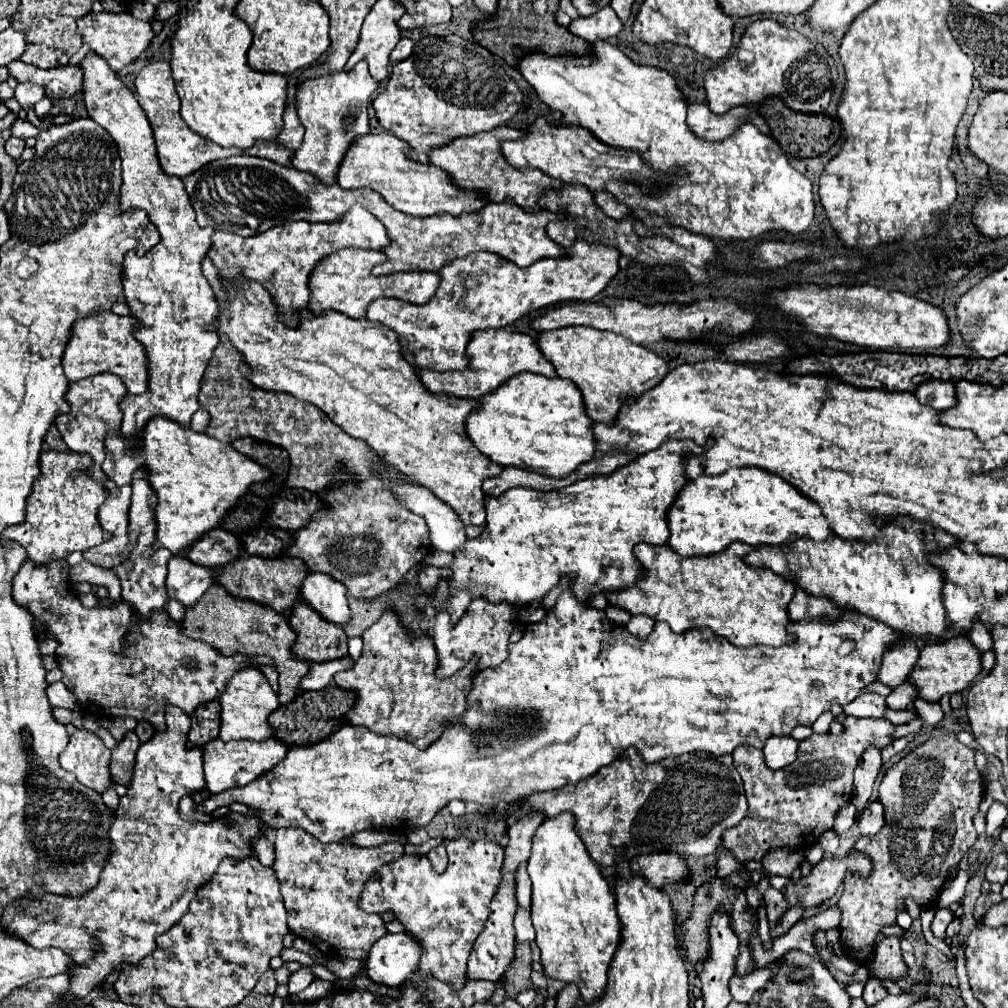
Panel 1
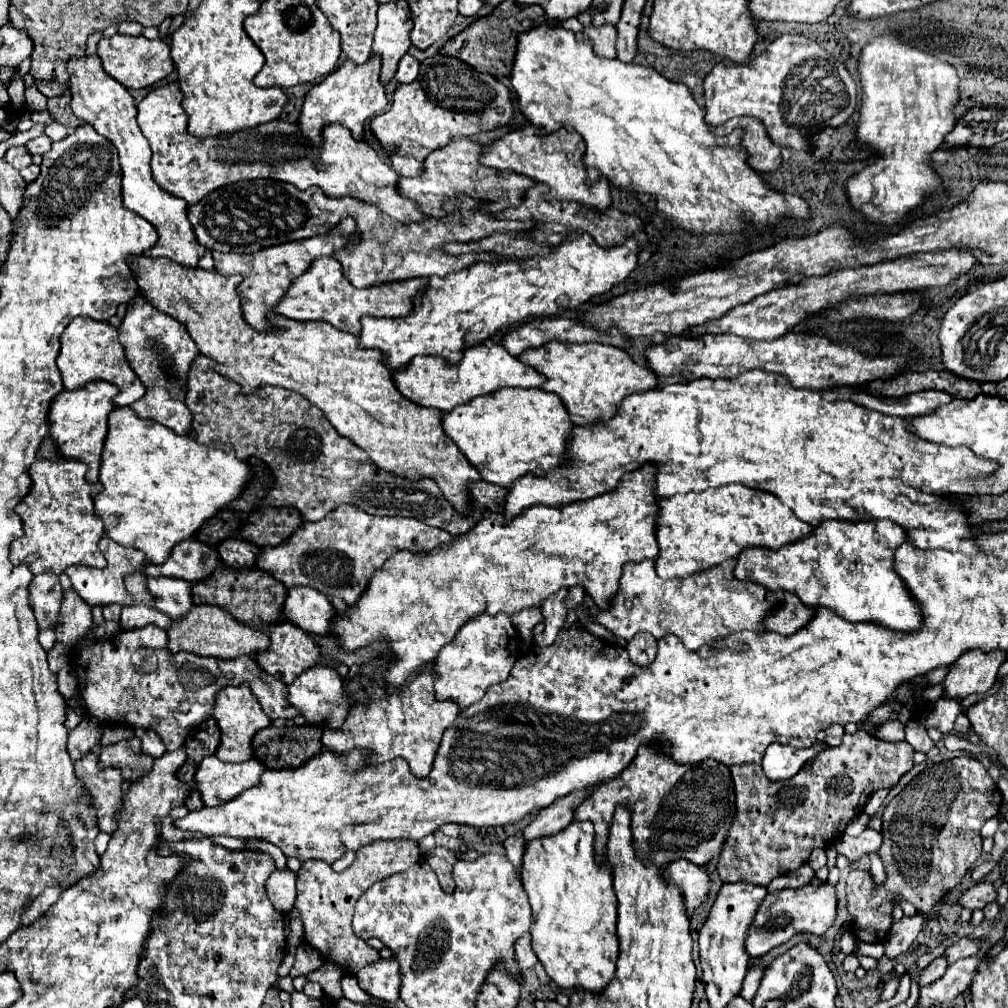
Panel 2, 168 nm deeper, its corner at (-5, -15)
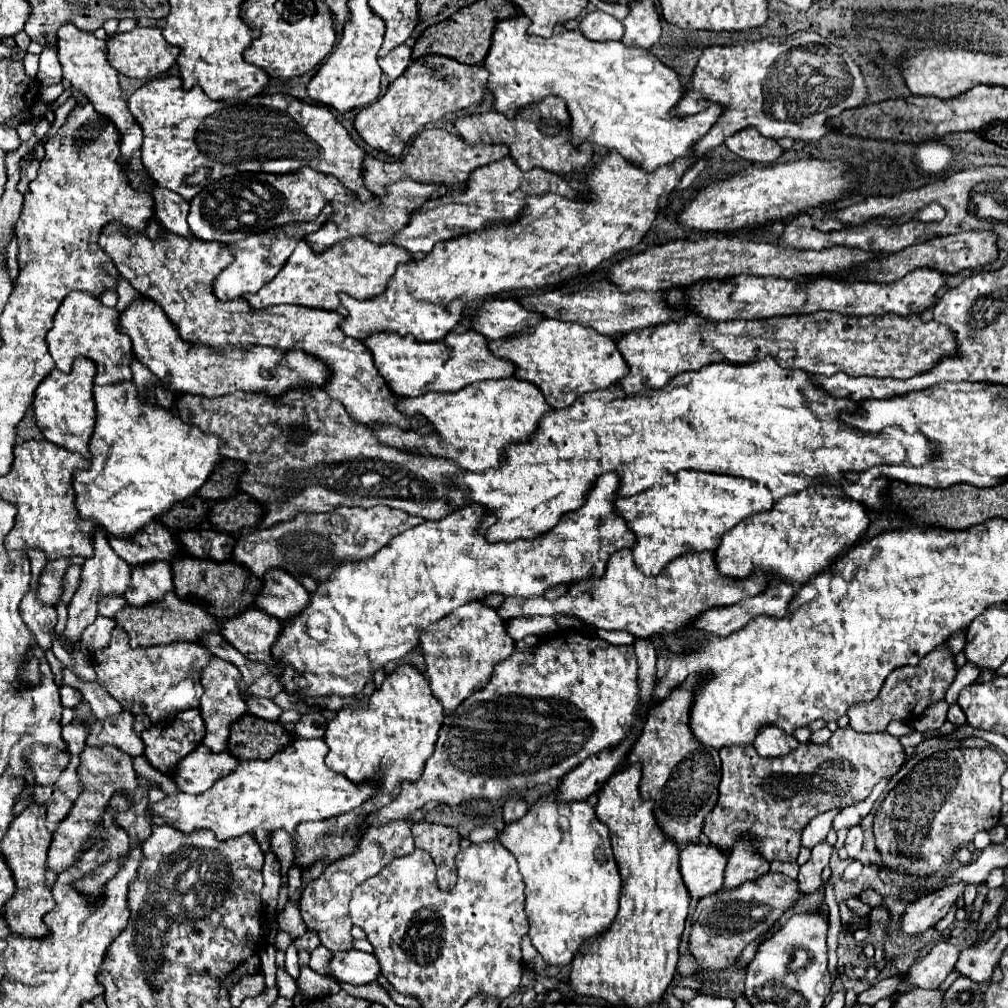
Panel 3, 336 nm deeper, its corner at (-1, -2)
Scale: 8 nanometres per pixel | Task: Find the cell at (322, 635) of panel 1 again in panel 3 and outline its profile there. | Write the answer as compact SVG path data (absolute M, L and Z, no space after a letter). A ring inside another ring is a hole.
M249 608L245 614L239 614L235 620L229 618L221 624L221 636L235 646L245 658L275 666L273 644L277 642L285 622L275 616L265 614L259 608Z

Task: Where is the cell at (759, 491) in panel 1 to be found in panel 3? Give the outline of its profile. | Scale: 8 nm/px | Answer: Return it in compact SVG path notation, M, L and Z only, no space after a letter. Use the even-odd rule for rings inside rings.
M679 470L677 474L663 474L661 482L645 492L617 500L617 512L629 522L629 528L637 534L637 546L633 546L633 558L647 576L657 576L671 560L683 554L695 554L701 550L717 550L725 532L753 514L763 514L773 508L775 500L769 490L753 480L745 480L729 474Z

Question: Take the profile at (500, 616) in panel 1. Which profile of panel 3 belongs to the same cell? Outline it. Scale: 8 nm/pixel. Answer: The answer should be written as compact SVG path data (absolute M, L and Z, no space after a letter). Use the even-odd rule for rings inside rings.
M467 602L421 632L421 648L427 664L427 676L433 695L443 702L445 712L453 712L465 698L481 690L493 672L493 666L505 660L515 642L505 630L503 618L495 608L483 602Z

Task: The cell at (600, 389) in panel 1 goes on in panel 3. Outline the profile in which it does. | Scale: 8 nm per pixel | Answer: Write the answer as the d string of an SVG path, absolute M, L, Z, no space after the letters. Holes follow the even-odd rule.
M545 320L533 326L533 330L525 330L513 338L489 342L489 350L495 356L511 360L517 366L515 376L539 386L545 400L555 410L569 408L585 392L619 384L619 380L629 374L629 364L617 350L611 336L603 336L593 328L561 320Z

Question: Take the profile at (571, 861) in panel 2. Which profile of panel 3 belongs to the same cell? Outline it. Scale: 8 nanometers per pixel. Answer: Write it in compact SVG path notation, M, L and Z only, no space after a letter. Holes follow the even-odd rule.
M543 798L521 820L505 826L499 840L515 854L523 874L533 946L547 964L571 964L587 940L609 930L619 908L621 878L607 828L587 802L559 804Z

